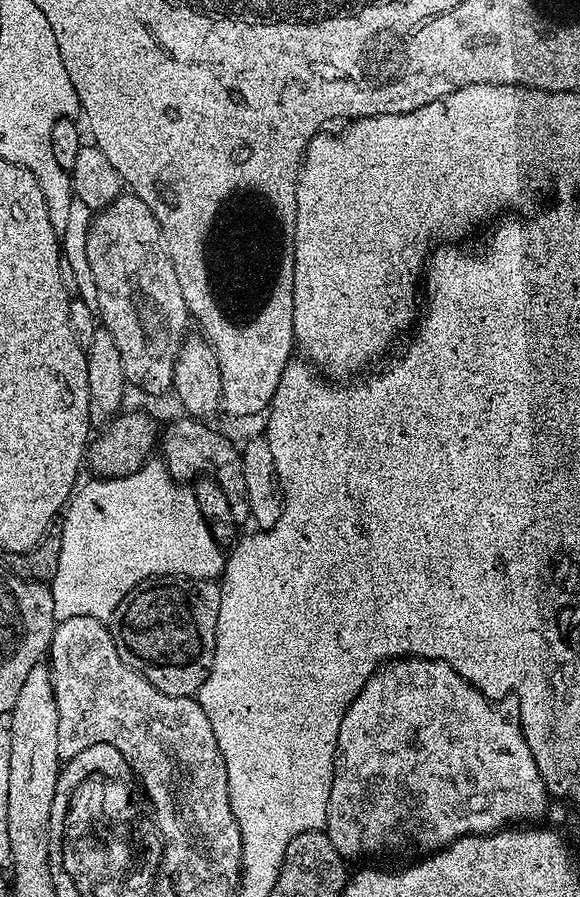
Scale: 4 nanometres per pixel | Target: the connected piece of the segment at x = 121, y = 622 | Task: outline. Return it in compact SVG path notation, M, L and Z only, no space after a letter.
M149 578L143 580L124 595L122 602L118 602L118 606L114 610L110 621L114 646L118 646L118 654L122 658L122 662L126 662L126 666L130 666L138 674L142 674L142 678L146 678L146 682L153 684L162 694L195 697L200 691L202 682L206 682L208 671L212 665L212 655L216 653L216 627L218 626L219 605L220 585L216 580L189 580L187 578Z

